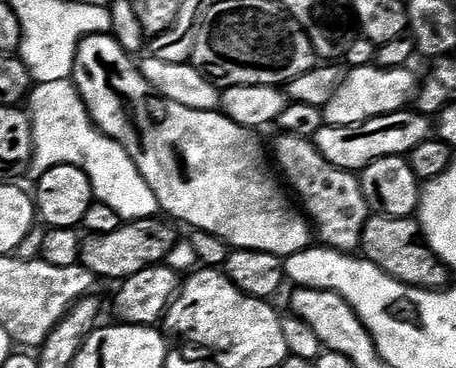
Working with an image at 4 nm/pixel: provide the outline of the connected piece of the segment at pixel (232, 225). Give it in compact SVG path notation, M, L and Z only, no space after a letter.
M98 33L92 37L83 38L82 43L79 45L77 55L75 56L73 80L75 86L79 89L79 94L85 103L85 107L89 111L91 122L98 127L100 133L113 138L114 141L131 156L133 163L137 167L137 171L141 171L145 183L149 183L149 187L153 187L153 195L157 195L160 210L162 210L168 218L174 219L176 222L184 221L185 224L192 225L193 228L200 229L203 233L212 233L213 236L220 237L223 241L228 241L228 246L230 246L231 249L265 251L269 255L277 255L278 257L286 259L293 256L297 251L312 248L313 230L306 216L296 208L292 198L285 192L280 178L273 172L273 165L269 160L268 150L266 153L266 151L263 150L262 143L255 138L258 137L256 130L246 129L237 123L233 123L233 119L229 119L221 111L213 109L209 111L193 111L193 107L181 107L181 103L173 103L173 99L165 99L162 95L155 92L155 88L147 82L145 75L138 67L136 58L123 50L121 43L117 43L117 39L112 37L110 33Z

